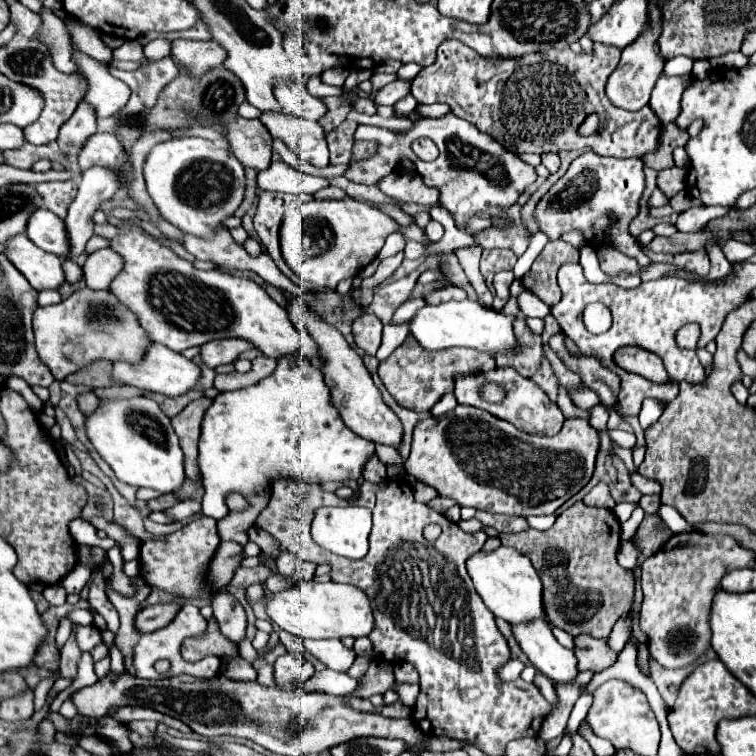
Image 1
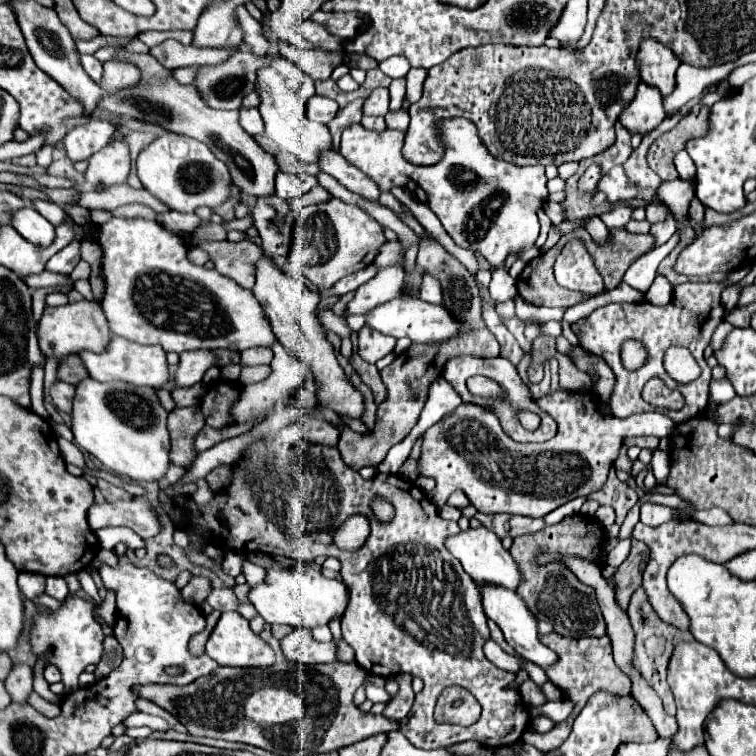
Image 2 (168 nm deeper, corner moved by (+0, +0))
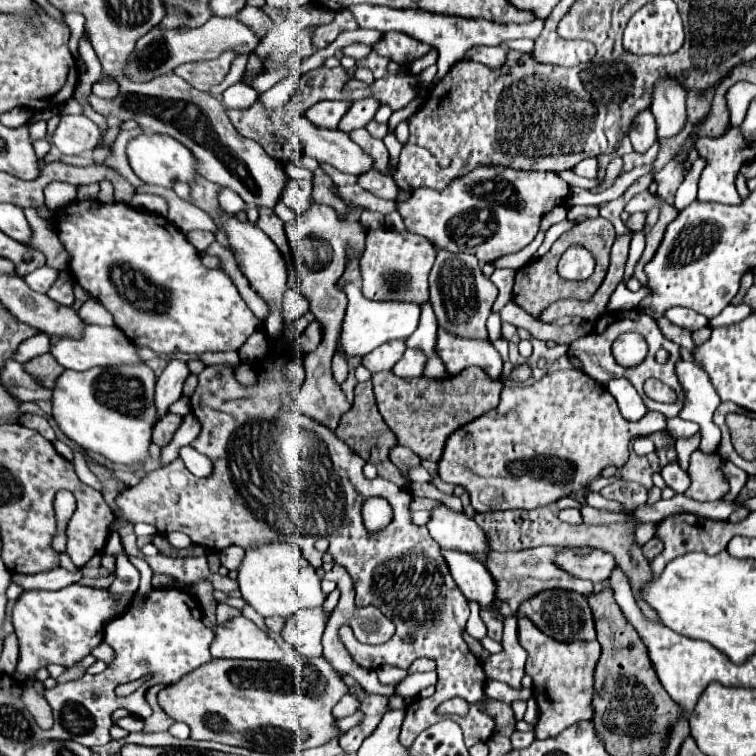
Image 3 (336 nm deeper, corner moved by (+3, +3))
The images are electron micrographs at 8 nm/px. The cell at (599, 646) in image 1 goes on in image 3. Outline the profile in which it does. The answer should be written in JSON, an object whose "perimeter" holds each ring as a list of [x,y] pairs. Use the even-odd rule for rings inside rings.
{"perimeter":[[[518,619],[518,641],[526,649],[526,673],[534,681],[534,697],[538,703],[540,721],[534,727],[536,739],[554,737],[566,727],[592,719],[592,697],[594,697],[594,665],[600,657],[600,643],[598,641],[574,641],[574,643],[560,643],[552,637],[544,637],[544,633],[528,619]]]}

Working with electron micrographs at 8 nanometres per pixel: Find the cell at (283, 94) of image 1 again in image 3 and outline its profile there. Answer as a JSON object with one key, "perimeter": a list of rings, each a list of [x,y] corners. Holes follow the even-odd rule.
{"perimeter":[[[322,101],[318,105],[312,105],[306,113],[308,121],[316,127],[324,127],[324,129],[336,129],[342,115],[350,109],[348,101]]]}

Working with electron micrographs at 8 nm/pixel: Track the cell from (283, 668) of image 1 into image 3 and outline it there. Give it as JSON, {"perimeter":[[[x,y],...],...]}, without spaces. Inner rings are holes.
{"perimeter":[[[324,607],[314,609],[300,609],[294,613],[284,631],[282,637],[304,657],[316,657],[322,653],[322,633],[326,629],[328,615]]]}

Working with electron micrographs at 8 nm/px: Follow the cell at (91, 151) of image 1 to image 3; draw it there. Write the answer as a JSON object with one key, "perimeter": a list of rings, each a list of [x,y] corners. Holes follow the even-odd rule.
{"perimeter":[[[62,115],[60,125],[52,133],[52,145],[62,155],[82,155],[90,153],[100,137],[100,127],[86,115]]]}

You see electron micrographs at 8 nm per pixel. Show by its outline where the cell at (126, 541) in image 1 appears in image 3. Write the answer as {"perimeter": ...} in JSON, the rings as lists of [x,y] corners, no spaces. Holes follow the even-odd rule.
{"perimeter":[[[296,353],[296,355],[294,355],[288,363],[284,363],[282,367],[278,367],[278,365],[272,363],[270,359],[264,359],[264,361],[258,365],[258,373],[256,373],[258,379],[256,379],[256,383],[254,383],[252,387],[240,385],[234,375],[236,375],[236,367],[234,367],[234,365],[206,365],[206,367],[202,369],[202,373],[198,375],[200,383],[198,383],[198,387],[196,387],[196,391],[194,391],[194,395],[192,395],[192,413],[194,413],[194,415],[198,417],[198,421],[202,423],[202,433],[200,433],[200,437],[192,443],[192,447],[194,447],[198,453],[204,453],[204,455],[208,455],[208,457],[214,461],[214,473],[212,473],[208,479],[198,479],[198,477],[194,477],[192,473],[188,473],[184,461],[178,457],[174,463],[170,463],[170,465],[166,465],[166,467],[160,467],[160,469],[156,469],[156,471],[152,471],[152,473],[148,473],[138,485],[128,487],[126,491],[122,491],[122,493],[118,495],[116,503],[118,503],[118,507],[122,509],[124,517],[126,517],[128,521],[132,521],[132,523],[140,523],[140,521],[150,523],[150,525],[154,525],[160,533],[182,531],[182,533],[186,533],[186,535],[192,539],[194,545],[204,545],[204,547],[208,547],[208,549],[212,549],[212,551],[222,551],[222,549],[226,549],[226,547],[230,547],[230,545],[240,545],[240,547],[248,549],[250,545],[254,545],[254,543],[264,543],[264,541],[290,541],[290,543],[298,543],[298,545],[302,547],[302,551],[304,551],[304,557],[306,557],[314,567],[320,567],[320,563],[322,563],[322,561],[320,561],[322,553],[316,551],[314,543],[316,543],[318,539],[326,539],[326,541],[330,543],[330,545],[328,545],[328,553],[334,557],[334,561],[336,561],[338,565],[344,565],[344,567],[346,567],[346,571],[350,573],[350,577],[352,577],[352,581],[354,581],[354,591],[356,591],[356,601],[354,601],[354,603],[356,603],[356,607],[374,605],[374,607],[382,609],[382,613],[384,613],[388,619],[392,619],[394,625],[396,625],[396,633],[392,635],[392,639],[388,639],[388,641],[382,643],[382,645],[364,645],[364,643],[360,643],[360,641],[354,637],[350,625],[342,625],[342,627],[338,629],[338,639],[340,639],[342,645],[348,649],[350,657],[352,657],[360,667],[364,667],[364,669],[378,669],[380,665],[390,663],[390,665],[394,665],[394,667],[400,667],[400,669],[407,671],[408,667],[410,667],[418,657],[430,657],[430,659],[434,659],[434,661],[438,663],[438,669],[436,669],[436,671],[438,671],[440,681],[438,681],[438,685],[436,685],[436,693],[434,693],[434,697],[421,698],[420,701],[416,701],[416,703],[412,705],[412,707],[416,707],[413,713],[408,712],[407,715],[406,709],[406,715],[402,723],[402,733],[400,733],[400,743],[402,743],[404,747],[410,747],[412,741],[418,737],[418,733],[422,733],[424,729],[434,725],[434,723],[438,723],[438,721],[442,719],[442,715],[436,713],[436,707],[438,707],[442,701],[448,701],[448,699],[452,699],[452,697],[462,697],[462,699],[470,705],[470,711],[468,711],[466,717],[456,717],[456,719],[454,719],[454,721],[460,725],[462,733],[464,733],[464,743],[466,743],[466,747],[472,747],[474,743],[480,743],[480,741],[488,741],[488,739],[492,737],[492,731],[494,731],[494,721],[490,721],[490,717],[486,717],[486,715],[480,711],[480,707],[476,705],[478,701],[484,701],[484,699],[486,699],[486,693],[484,693],[486,673],[484,673],[484,669],[482,669],[482,663],[470,653],[466,641],[462,639],[462,629],[466,627],[466,621],[468,621],[468,617],[470,617],[468,601],[466,601],[466,597],[462,597],[462,591],[456,589],[454,579],[450,577],[450,571],[446,569],[446,563],[442,561],[440,547],[438,547],[438,543],[430,537],[428,529],[426,529],[424,525],[418,527],[418,525],[414,525],[414,523],[410,521],[410,509],[408,509],[408,505],[410,505],[410,501],[412,501],[412,495],[410,495],[406,489],[400,489],[398,485],[394,485],[394,483],[390,483],[390,481],[386,481],[386,479],[366,479],[366,477],[364,477],[364,471],[362,471],[364,465],[366,465],[366,461],[364,461],[358,453],[354,453],[344,441],[340,441],[334,431],[330,431],[330,429],[324,427],[322,423],[318,423],[318,421],[314,421],[314,419],[310,419],[310,417],[306,417],[306,415],[302,415],[302,413],[300,413],[300,423],[296,425],[296,431],[294,431],[294,433],[298,433],[300,437],[298,437],[296,445],[290,445],[290,453],[282,453],[282,449],[278,447],[278,435],[284,431],[284,425],[278,421],[278,415],[282,413],[282,399],[284,399],[284,395],[294,395],[294,397],[296,397],[298,391],[300,391],[300,387],[302,387],[302,383],[304,383],[304,379],[306,379],[302,353]],[[368,497],[382,497],[382,499],[386,499],[386,501],[390,503],[390,507],[392,507],[392,521],[390,521],[384,529],[380,529],[380,531],[368,531],[368,529],[364,527],[364,521],[362,521],[362,505],[364,505],[364,501],[366,501]],[[404,635],[412,635],[416,641],[414,641],[414,643],[404,643],[404,641],[402,641]]]}

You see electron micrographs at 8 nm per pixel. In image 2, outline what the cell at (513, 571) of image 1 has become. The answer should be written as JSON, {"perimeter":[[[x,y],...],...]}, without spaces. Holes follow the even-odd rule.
{"perimeter":[[[481,526],[481,528],[469,528],[465,532],[459,532],[457,536],[451,536],[445,546],[449,546],[449,552],[463,564],[465,572],[477,584],[501,586],[501,588],[507,588],[507,590],[513,590],[513,592],[521,586],[523,574],[519,570],[519,564],[513,560],[513,556],[509,554],[509,550],[503,548],[501,540],[491,530],[487,530],[485,526]]]}

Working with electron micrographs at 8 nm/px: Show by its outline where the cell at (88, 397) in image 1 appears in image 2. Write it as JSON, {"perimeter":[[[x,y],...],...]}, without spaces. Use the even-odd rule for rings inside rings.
{"perimeter":[[[55,382],[53,388],[51,388],[51,396],[53,396],[53,404],[61,412],[71,414],[71,410],[73,410],[73,398],[75,398],[75,386],[73,384]]]}

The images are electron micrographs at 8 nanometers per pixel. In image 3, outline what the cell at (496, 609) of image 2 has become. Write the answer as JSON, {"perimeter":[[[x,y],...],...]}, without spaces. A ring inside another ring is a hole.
{"perimeter":[[[442,549],[442,557],[464,597],[478,601],[484,609],[494,609],[494,579],[484,563],[470,553],[454,549]]]}

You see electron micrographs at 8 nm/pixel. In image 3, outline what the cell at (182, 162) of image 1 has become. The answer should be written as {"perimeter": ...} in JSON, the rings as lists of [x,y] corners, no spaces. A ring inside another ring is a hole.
{"perimeter":[[[140,133],[128,143],[126,155],[128,155],[128,163],[130,163],[132,171],[144,183],[172,187],[174,181],[188,183],[196,175],[194,155],[180,141],[174,141],[174,137],[166,137],[166,135],[158,135],[158,133]]]}

